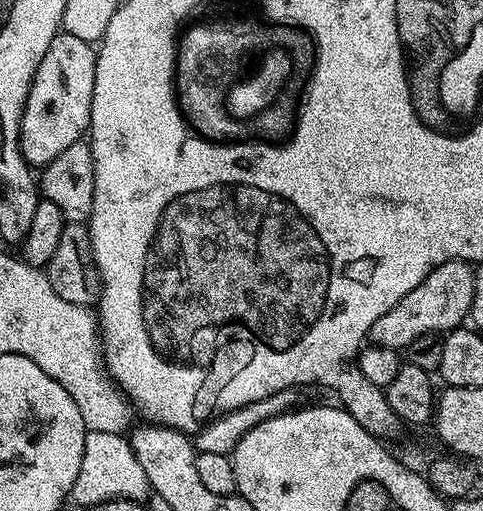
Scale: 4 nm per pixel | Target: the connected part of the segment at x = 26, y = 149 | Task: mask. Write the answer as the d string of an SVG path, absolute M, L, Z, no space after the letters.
M58 31L51 46L47 46L47 54L43 54L43 62L39 62L35 70L35 78L31 82L31 90L27 94L27 102L21 119L21 153L34 169L44 168L59 154L63 154L67 146L71 146L88 133L91 102L95 90L96 65L97 54L94 45L83 38L75 38L75 34L70 32Z

